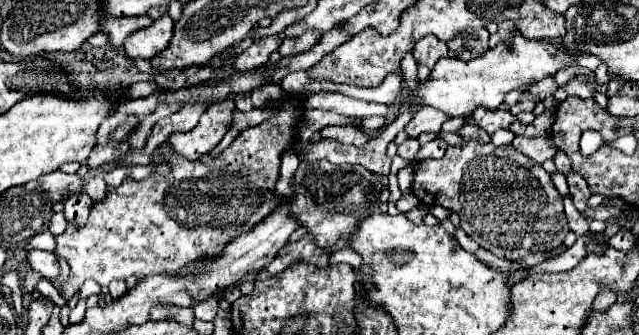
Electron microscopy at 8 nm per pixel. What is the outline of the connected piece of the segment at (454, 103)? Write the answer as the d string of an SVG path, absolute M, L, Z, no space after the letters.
M515 33L511 51L507 45L497 45L497 47L485 51L481 57L467 61L467 63L459 61L459 59L441 57L437 61L437 65L431 69L431 75L425 83L419 81L413 91L411 89L405 91L405 97L399 105L399 109L393 111L393 117L399 117L401 113L409 111L409 107L413 103L417 103L419 107L423 107L423 105L435 107L451 119L453 117L467 119L477 107L495 111L505 101L505 95L509 91L521 87L523 83L541 81L543 77L551 77L575 59L577 59L575 55L569 57L565 51L561 51L557 45L553 45L549 41L529 41L529 39L521 37L521 33Z

